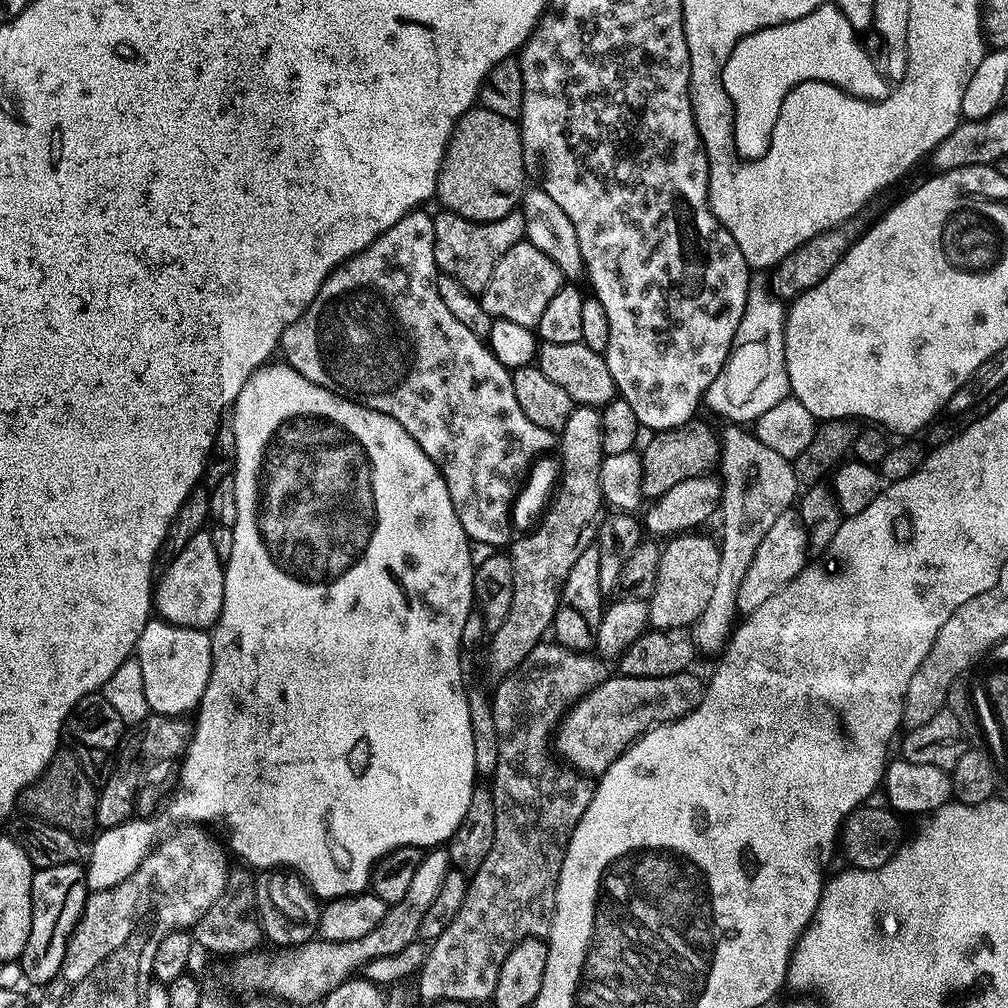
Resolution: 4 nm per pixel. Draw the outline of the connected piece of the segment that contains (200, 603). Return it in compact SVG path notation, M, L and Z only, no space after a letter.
M211 531L194 534L170 560L164 577L159 577L154 588L154 608L159 619L183 628L211 629L220 617L224 601L224 564L214 554Z

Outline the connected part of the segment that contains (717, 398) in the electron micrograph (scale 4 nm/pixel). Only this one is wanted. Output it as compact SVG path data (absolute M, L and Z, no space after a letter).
M753 271L748 282L746 310L742 322L738 322L728 361L718 378L710 382L706 393L706 404L718 415L725 416L728 422L755 422L770 410L770 406L778 406L778 402L789 399L788 371L784 361L785 315L785 301L772 291L769 277L763 271Z

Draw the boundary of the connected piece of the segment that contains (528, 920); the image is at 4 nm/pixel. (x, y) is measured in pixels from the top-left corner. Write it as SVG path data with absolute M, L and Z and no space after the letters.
M541 642L534 646L527 663L527 666L517 668L499 681L495 685L496 693L493 691L490 696L494 726L498 730L498 766L490 777L496 827L494 842L490 846L490 854L486 854L486 862L471 873L462 910L454 914L454 922L442 930L438 939L431 941L428 957L418 973L420 994L426 1000L491 1001L506 954L526 938L547 937L552 915L556 913L556 887L568 843L582 814L586 814L586 806L590 806L593 781L575 768L565 766L559 759L556 761L548 743L549 746L553 743L554 733L568 710L575 707L587 692L608 679L609 669L604 669L603 659L586 652L572 652L555 642Z

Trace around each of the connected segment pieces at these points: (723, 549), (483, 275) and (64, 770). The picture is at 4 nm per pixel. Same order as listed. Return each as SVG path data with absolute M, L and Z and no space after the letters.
M728 426L720 437L720 468L724 497L720 500L719 515L724 516L720 524L718 547L720 561L718 562L718 579L710 602L706 602L706 610L698 617L691 629L697 649L713 658L719 657L728 647L728 639L733 636L738 623L738 609L736 599L742 578L746 578L746 570L754 562L754 554L766 538L766 530L774 526L774 518L778 514L789 511L797 503L798 485L796 475L792 469L792 461L782 458L770 446L762 446L762 442L744 426Z
M447 210L434 219L434 258L437 269L443 275L454 278L467 292L479 294L490 282L490 274L494 274L494 266L510 250L510 246L521 243L525 239L524 213L517 210L506 214L506 218L479 224L473 220L462 218Z
M58 750L44 767L44 772L34 782L30 782L20 791L18 808L23 815L33 816L35 820L50 822L77 838L91 837L97 831L96 802L97 785L86 778L86 770L70 750Z

